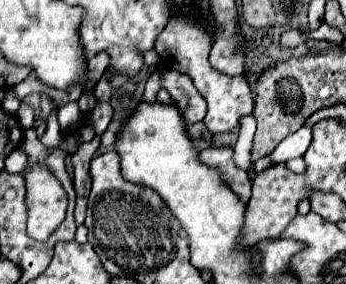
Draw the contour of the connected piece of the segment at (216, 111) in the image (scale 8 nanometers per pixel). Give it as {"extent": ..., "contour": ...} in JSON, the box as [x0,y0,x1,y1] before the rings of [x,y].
{"extent":[156,20,254,134],"contour":[[[170,20],[156,38],[156,52],[160,54],[162,62],[168,64],[170,68],[176,68],[178,72],[188,74],[198,92],[202,94],[202,98],[208,102],[208,114],[204,118],[204,124],[212,134],[218,134],[232,130],[240,122],[240,118],[250,116],[254,102],[252,90],[244,76],[228,76],[210,68],[208,64],[210,46],[212,40],[208,40],[208,32],[204,32],[204,24],[200,24],[200,20]]]}

